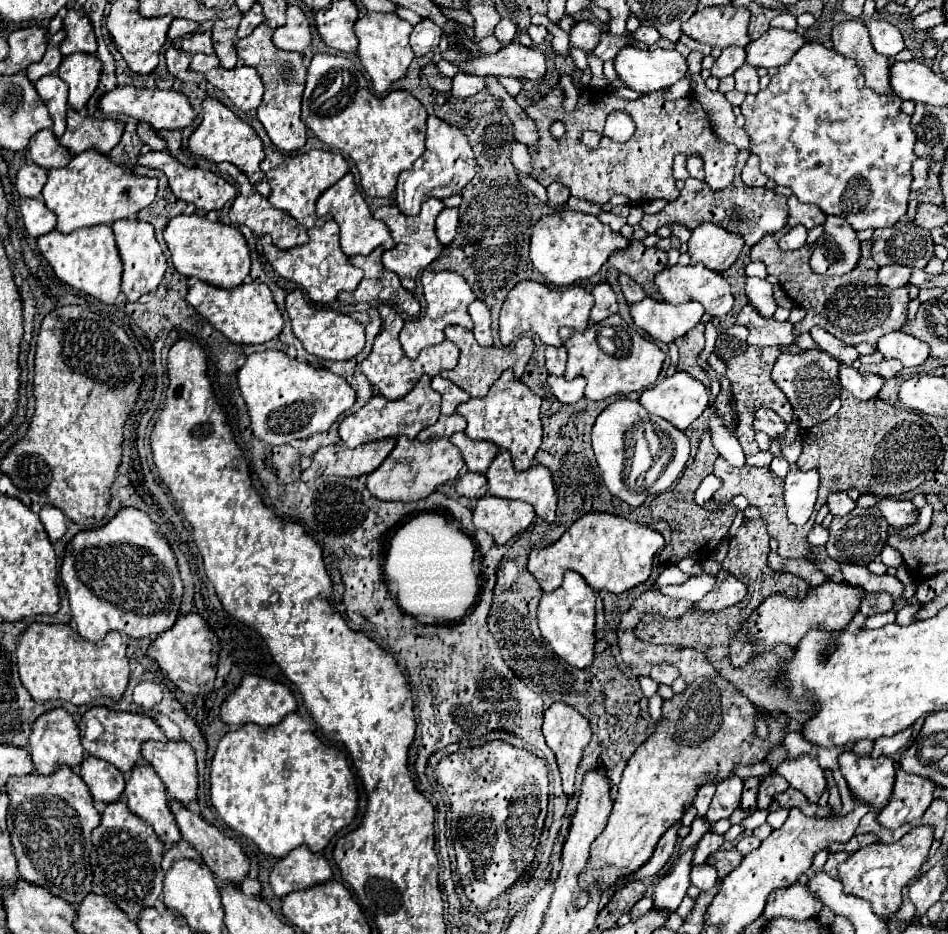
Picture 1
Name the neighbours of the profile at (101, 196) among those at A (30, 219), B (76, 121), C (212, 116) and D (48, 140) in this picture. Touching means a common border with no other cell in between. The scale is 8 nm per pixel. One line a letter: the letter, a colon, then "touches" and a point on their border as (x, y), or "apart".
A: touches (50, 209)
B: touches (91, 149)
C: apart
D: touches (62, 167)

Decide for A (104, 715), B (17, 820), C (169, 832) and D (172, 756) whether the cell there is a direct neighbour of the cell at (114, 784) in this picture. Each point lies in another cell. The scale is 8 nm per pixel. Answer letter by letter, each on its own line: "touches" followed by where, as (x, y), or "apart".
A: touches (106, 761)
B: touches (87, 786)
C: touches (124, 785)
D: apart

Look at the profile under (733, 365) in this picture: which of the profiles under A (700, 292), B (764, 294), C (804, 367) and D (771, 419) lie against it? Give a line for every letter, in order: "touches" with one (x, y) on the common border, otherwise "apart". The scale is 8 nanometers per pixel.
A: apart
B: apart
C: touches (779, 387)
D: touches (772, 409)

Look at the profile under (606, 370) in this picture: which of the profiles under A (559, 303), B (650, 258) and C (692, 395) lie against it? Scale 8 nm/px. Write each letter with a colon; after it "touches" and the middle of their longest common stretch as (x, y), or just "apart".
A: touches (570, 327)
B: apart
C: touches (649, 387)

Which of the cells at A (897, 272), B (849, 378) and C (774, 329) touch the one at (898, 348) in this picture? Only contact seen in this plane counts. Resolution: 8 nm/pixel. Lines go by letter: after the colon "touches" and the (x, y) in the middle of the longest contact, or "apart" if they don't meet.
A: apart
B: apart
C: apart

